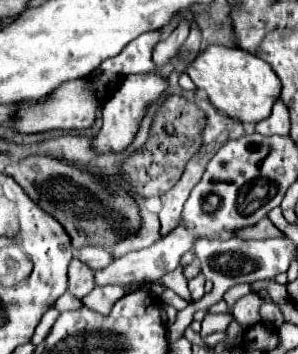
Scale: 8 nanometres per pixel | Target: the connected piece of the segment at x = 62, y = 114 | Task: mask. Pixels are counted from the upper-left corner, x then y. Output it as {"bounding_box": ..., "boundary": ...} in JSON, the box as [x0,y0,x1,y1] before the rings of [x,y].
{"bounding_box":[16,24,202,133],"boundary":[[[197,24],[191,25],[190,33],[184,42],[180,52],[180,56],[175,58],[179,62],[169,62],[161,68],[157,68],[152,61],[152,49],[154,45],[160,41],[160,35],[156,31],[144,33],[142,37],[134,39],[130,45],[126,45],[122,49],[122,53],[118,53],[118,57],[112,57],[110,61],[102,63],[102,69],[96,69],[90,73],[90,77],[86,77],[86,81],[70,81],[70,85],[62,85],[62,89],[56,89],[50,97],[46,97],[40,103],[26,103],[18,113],[16,113],[16,127],[20,133],[36,133],[36,131],[48,131],[48,129],[65,129],[65,130],[85,130],[93,126],[96,120],[96,111],[102,105],[102,99],[108,97],[108,93],[112,93],[112,89],[118,85],[118,81],[122,77],[131,74],[154,73],[157,72],[161,77],[167,78],[172,71],[179,69],[183,72],[185,67],[181,67],[182,63],[190,63],[192,56],[196,56],[200,51],[202,34]]]}

